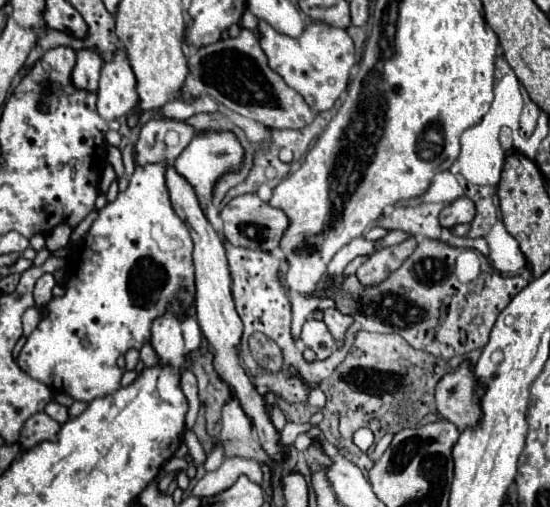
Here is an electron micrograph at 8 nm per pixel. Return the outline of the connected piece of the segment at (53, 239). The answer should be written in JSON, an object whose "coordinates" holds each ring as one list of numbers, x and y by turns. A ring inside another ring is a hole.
{"coordinates":[[61,223,61,225,57,225,57,227,47,235,47,243,45,243,45,247,47,247,49,251,61,249,61,247,67,245,69,235,71,235,71,227,69,227,67,223]]}

